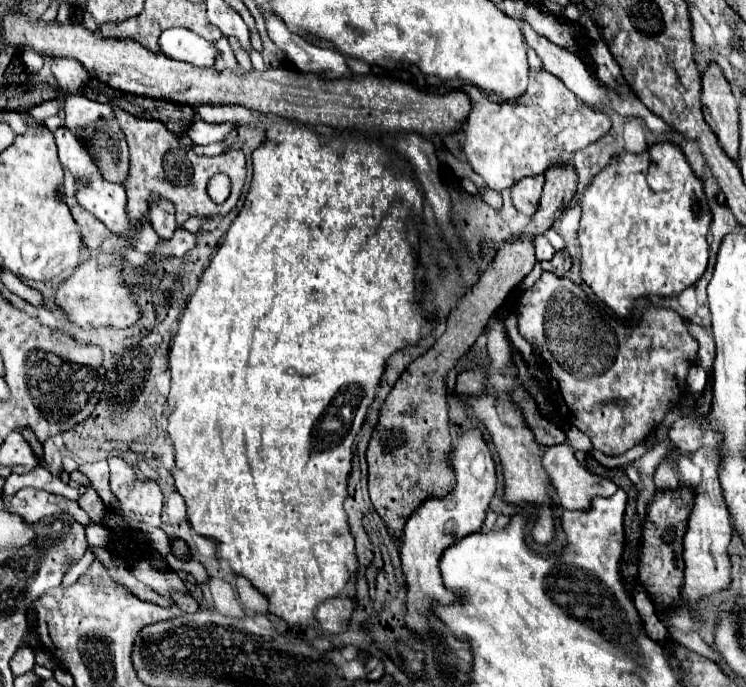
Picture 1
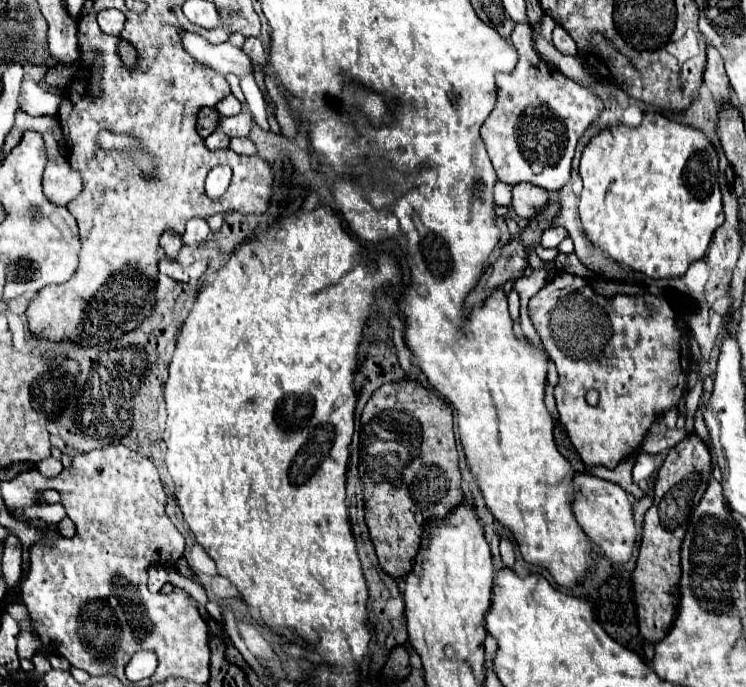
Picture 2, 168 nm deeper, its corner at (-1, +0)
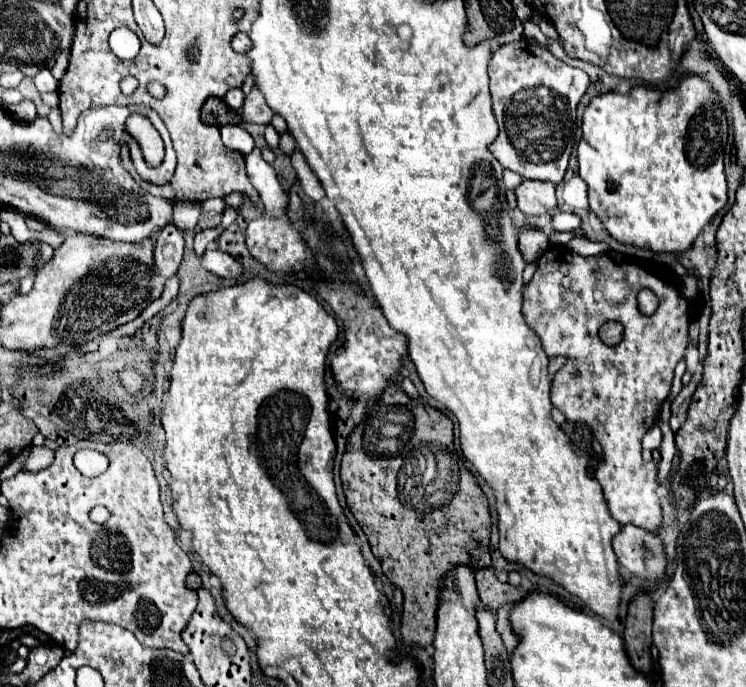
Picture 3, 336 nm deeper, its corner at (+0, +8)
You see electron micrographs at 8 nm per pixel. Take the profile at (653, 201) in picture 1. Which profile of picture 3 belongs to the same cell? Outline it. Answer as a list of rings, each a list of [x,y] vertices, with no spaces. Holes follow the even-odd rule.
[[[688,74],[684,76],[676,86],[672,88],[648,88],[648,86],[634,86],[628,94],[618,94],[618,92],[606,92],[598,94],[596,98],[590,100],[590,104],[584,110],[582,116],[582,140],[578,146],[578,164],[580,164],[580,176],[588,184],[588,198],[590,198],[590,208],[596,212],[596,216],[602,220],[604,228],[610,232],[620,242],[648,248],[652,252],[682,252],[692,246],[696,236],[702,232],[702,228],[718,214],[718,210],[724,208],[728,200],[728,184],[724,176],[724,148],[728,140],[728,118],[724,112],[724,104],[720,96],[710,88],[710,84],[696,76]]]

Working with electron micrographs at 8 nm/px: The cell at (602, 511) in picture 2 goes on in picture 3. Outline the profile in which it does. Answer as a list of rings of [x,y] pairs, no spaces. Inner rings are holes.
[[[632,524],[623,525],[622,532],[614,536],[614,552],[630,574],[652,584],[664,578],[664,544],[656,534]]]

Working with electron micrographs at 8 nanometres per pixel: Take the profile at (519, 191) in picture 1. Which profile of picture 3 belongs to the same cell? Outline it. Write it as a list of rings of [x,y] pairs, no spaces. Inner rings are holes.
[[[524,180],[516,188],[516,198],[518,198],[518,208],[524,214],[532,214],[532,216],[552,212],[558,204],[554,194],[554,184],[540,180]]]

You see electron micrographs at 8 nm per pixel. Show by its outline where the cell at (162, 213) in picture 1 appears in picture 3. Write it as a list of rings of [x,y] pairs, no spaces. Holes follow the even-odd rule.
[[[174,224],[166,226],[156,238],[154,266],[162,278],[170,278],[178,272],[184,254],[184,236]]]

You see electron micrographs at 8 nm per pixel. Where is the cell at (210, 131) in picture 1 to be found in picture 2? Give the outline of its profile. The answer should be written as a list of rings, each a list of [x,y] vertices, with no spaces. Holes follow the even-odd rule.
[[[243,108],[237,116],[221,118],[219,124],[217,124],[217,130],[225,132],[229,138],[247,136],[249,134],[249,128],[251,128],[251,112],[247,108]]]

